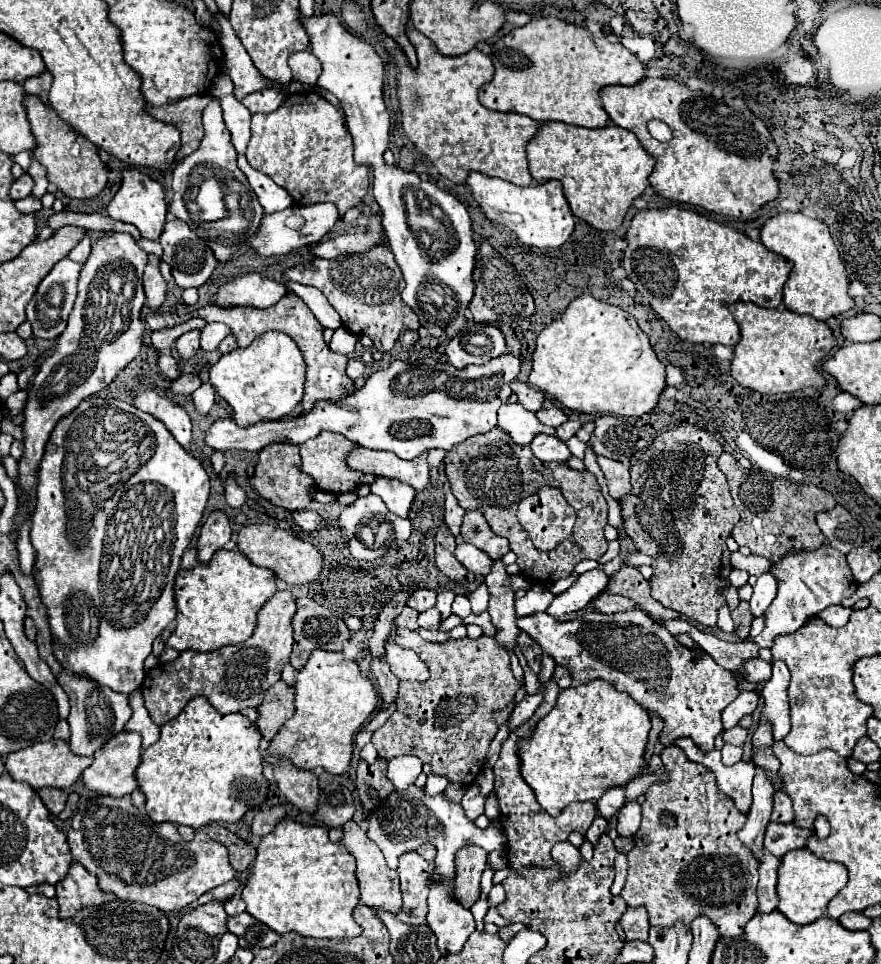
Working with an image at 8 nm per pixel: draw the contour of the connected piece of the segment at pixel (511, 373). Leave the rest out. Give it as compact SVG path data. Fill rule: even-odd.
M504 354L482 366L466 366L454 370L450 364L440 364L434 358L408 364L394 360L386 370L374 372L364 388L356 390L342 402L318 402L306 416L286 422L260 422L258 426L240 428L232 418L216 420L206 432L206 446L214 450L242 448L248 452L262 450L266 444L290 440L302 444L322 430L344 434L358 446L372 450L390 450L402 460L412 460L426 450L452 446L470 436L490 432L496 426L496 410L510 398L510 384L520 372L520 360ZM432 390L432 392L426 392Z

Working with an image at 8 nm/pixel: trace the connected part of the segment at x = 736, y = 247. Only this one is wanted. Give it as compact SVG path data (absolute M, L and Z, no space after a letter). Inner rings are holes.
M668 206L658 210L642 210L634 214L626 232L626 250L622 266L634 288L644 296L650 308L686 342L694 344L724 344L734 346L740 330L730 314L732 302L754 302L762 308L778 308L782 302L782 286L792 270L792 262L780 254L770 252L762 242L750 240L746 234L708 220L694 210Z

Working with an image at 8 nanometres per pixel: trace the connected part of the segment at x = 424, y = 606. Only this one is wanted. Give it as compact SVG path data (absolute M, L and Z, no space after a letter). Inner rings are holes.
M426 588L416 590L408 598L408 606L414 608L414 610L418 610L418 612L426 612L426 610L430 610L430 608L436 606L436 592L434 590L426 590Z

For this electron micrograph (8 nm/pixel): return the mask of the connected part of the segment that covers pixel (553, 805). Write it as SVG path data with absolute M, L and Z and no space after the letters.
M592 680L588 684L570 686L558 692L556 706L538 720L532 736L518 740L520 772L526 784L534 790L538 804L550 814L558 816L570 802L592 800L596 802L610 786L624 786L646 764L644 746L650 732L650 716L626 692L618 692L606 680Z

